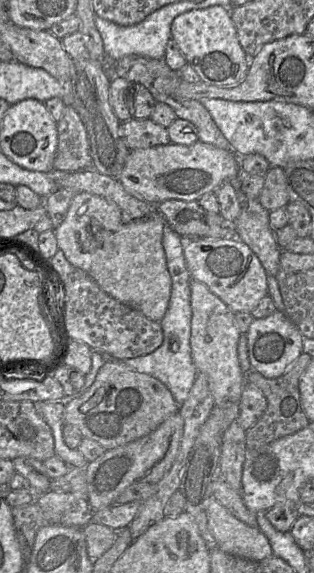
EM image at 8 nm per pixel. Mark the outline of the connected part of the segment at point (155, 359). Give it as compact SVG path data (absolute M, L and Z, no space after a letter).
M165 226L162 245L166 256L167 269L171 277L171 297L167 311L160 321L163 331L163 343L150 354L122 360L122 362L139 373L148 374L161 381L171 392L178 405L182 405L189 396L198 371L191 356L191 320L190 282L192 277L187 269L184 257L185 240L169 226Z

